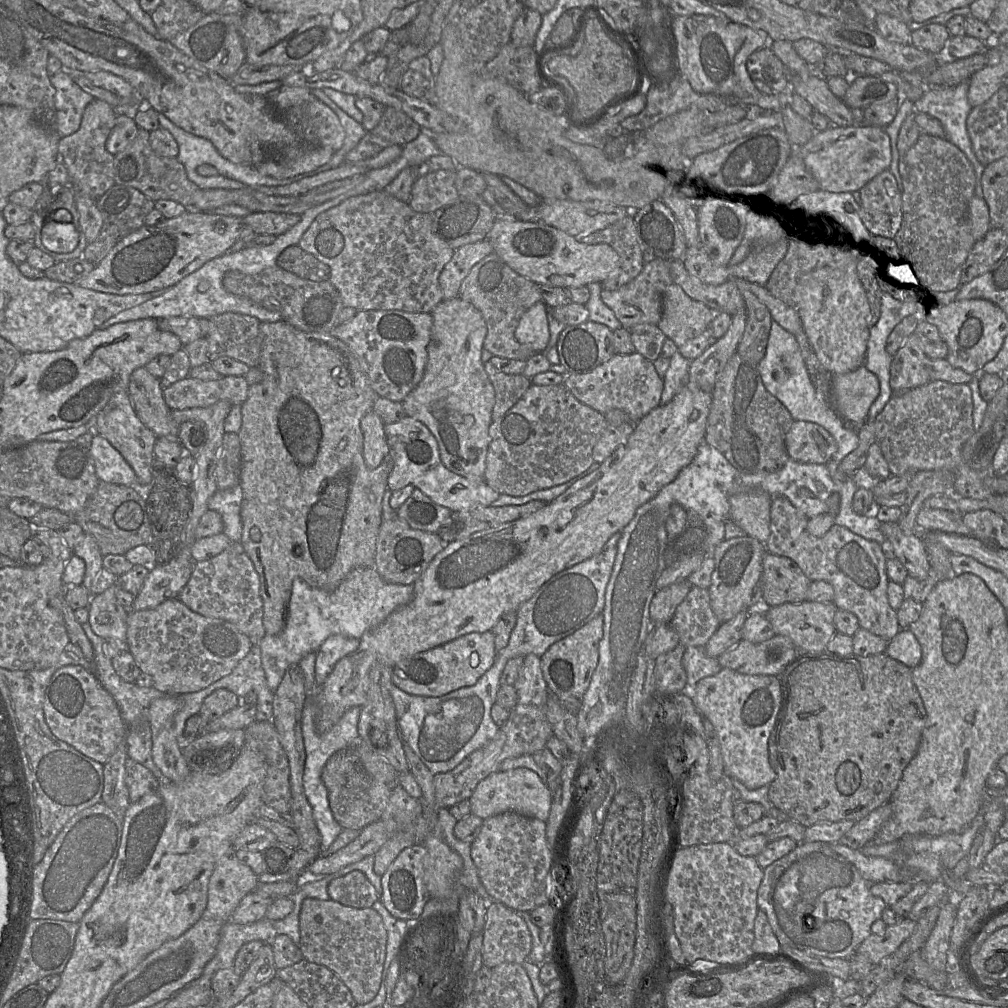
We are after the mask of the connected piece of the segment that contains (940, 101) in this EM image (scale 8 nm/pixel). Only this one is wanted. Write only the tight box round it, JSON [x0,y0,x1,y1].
[884,72,984,198]

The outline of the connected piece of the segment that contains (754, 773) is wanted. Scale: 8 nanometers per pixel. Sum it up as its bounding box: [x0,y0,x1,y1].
[689,668,782,790]

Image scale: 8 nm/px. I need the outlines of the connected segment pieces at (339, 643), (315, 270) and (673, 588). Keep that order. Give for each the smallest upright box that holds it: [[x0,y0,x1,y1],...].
[[315,634,360,687],[277,245,330,282],[650,579,692,625]]

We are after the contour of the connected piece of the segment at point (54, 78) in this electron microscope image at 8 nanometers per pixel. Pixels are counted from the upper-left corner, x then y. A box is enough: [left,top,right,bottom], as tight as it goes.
[50,66,94,138]

